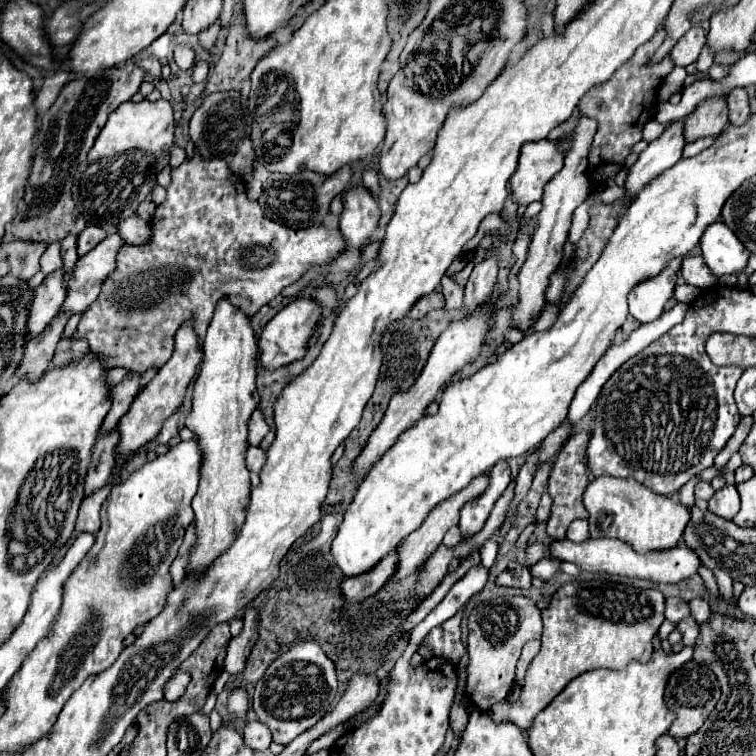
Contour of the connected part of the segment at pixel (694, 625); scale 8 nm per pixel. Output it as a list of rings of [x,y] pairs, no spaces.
[[[688,616],[688,618],[684,618],[684,620],[678,622],[677,629],[682,632],[682,642],[684,642],[686,646],[694,646],[694,642],[696,642],[696,638],[698,638],[698,634],[700,634],[698,622],[696,622],[692,616]]]

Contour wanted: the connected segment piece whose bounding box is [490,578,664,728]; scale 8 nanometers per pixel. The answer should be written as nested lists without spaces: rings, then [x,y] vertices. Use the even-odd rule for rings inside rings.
[[[576,578],[558,588],[552,604],[542,612],[542,620],[542,648],[528,666],[518,700],[498,702],[490,710],[490,718],[498,724],[510,720],[530,728],[534,716],[576,676],[596,668],[622,670],[632,660],[648,662],[654,650],[652,638],[664,622],[664,596],[656,588],[636,588],[610,578]]]

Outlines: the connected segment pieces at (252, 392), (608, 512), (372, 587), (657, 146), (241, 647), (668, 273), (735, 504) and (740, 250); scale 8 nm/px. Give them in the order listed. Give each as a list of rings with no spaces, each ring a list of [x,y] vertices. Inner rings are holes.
[[[220,300],[208,326],[202,372],[194,382],[192,412],[186,418],[186,428],[196,434],[202,454],[200,488],[192,500],[198,544],[192,550],[188,572],[206,568],[218,554],[222,554],[234,542],[234,534],[238,534],[246,514],[250,472],[244,464],[244,450],[248,448],[248,418],[260,402],[256,390],[256,356],[258,346],[250,328],[250,318],[230,302]]]
[[[600,476],[588,484],[584,492],[584,506],[590,512],[588,522],[592,538],[618,538],[638,550],[638,554],[676,546],[690,520],[690,510],[676,496],[654,494],[634,480],[612,476]]]
[[[398,548],[392,550],[388,556],[384,556],[374,568],[366,570],[358,576],[346,578],[342,584],[342,590],[352,600],[368,598],[368,596],[376,594],[388,582],[388,578],[394,574],[396,568],[398,568]]]
[[[672,122],[654,142],[648,144],[638,162],[630,168],[626,180],[626,192],[630,194],[630,198],[634,198],[654,176],[662,174],[662,170],[674,166],[682,158],[684,146],[684,122]]]
[[[246,610],[244,614],[244,630],[240,636],[230,640],[228,646],[228,654],[224,660],[224,670],[238,674],[242,672],[246,658],[254,646],[254,642],[258,640],[258,612],[256,610]]]
[[[676,258],[674,262],[666,264],[666,270],[662,270],[662,274],[648,278],[646,282],[638,284],[634,292],[630,292],[630,298],[628,298],[630,314],[638,322],[646,324],[660,318],[660,314],[664,312],[664,304],[674,296],[676,274],[680,266],[682,266],[682,258]]]
[[[724,486],[716,490],[716,494],[708,500],[708,510],[724,520],[732,520],[740,510],[740,496],[736,486]]]
[[[720,220],[706,228],[700,240],[700,246],[702,246],[702,256],[706,264],[716,276],[742,272],[750,258],[750,252],[746,250],[746,246],[742,246],[736,234]]]

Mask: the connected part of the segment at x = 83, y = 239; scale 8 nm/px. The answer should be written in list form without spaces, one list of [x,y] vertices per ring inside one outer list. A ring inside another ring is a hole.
[[[86,226],[80,234],[78,234],[78,242],[76,242],[76,246],[78,246],[78,256],[84,256],[86,252],[90,252],[100,240],[104,240],[108,234],[106,234],[106,230],[104,228],[100,228],[100,226]]]

